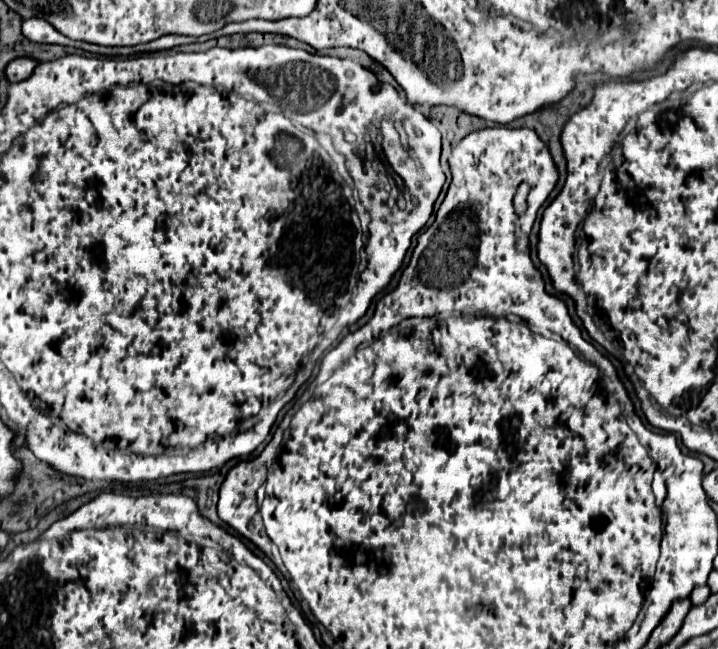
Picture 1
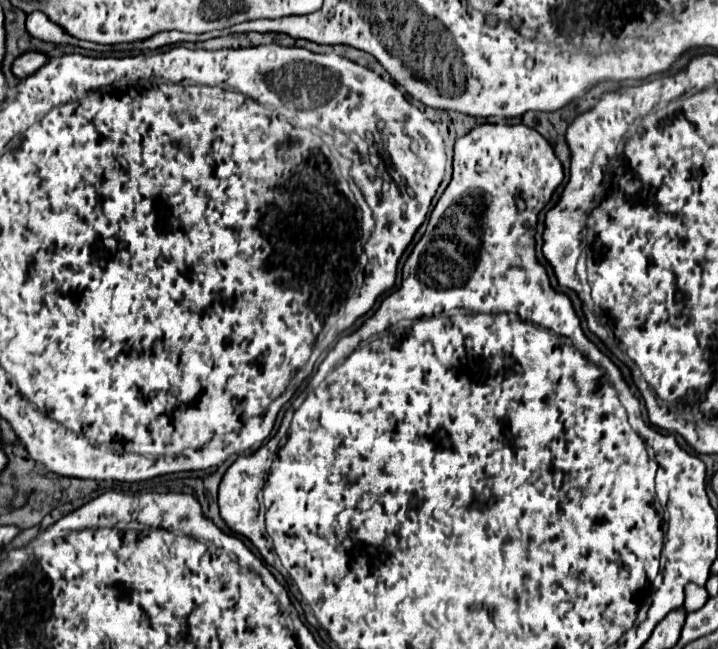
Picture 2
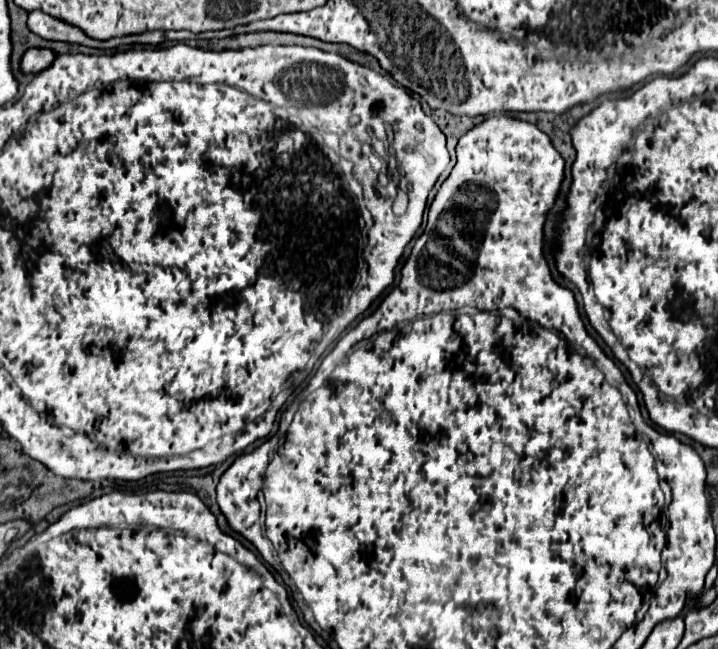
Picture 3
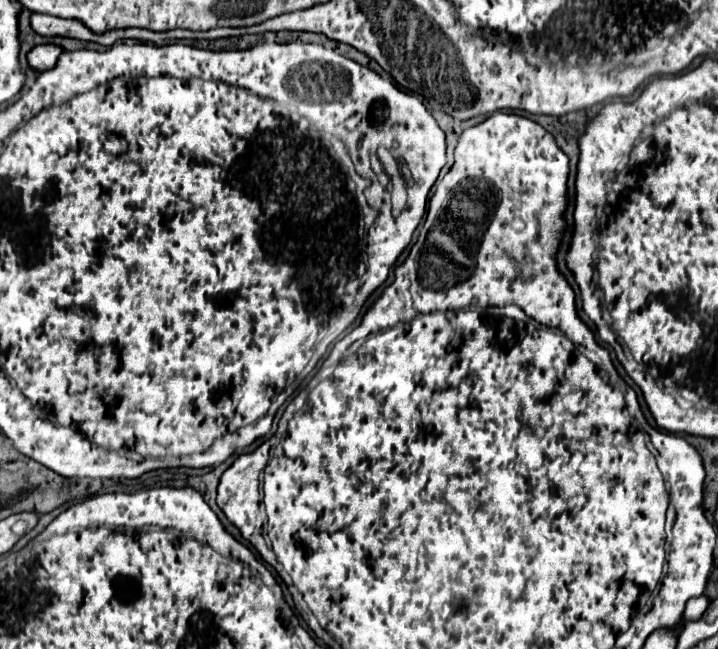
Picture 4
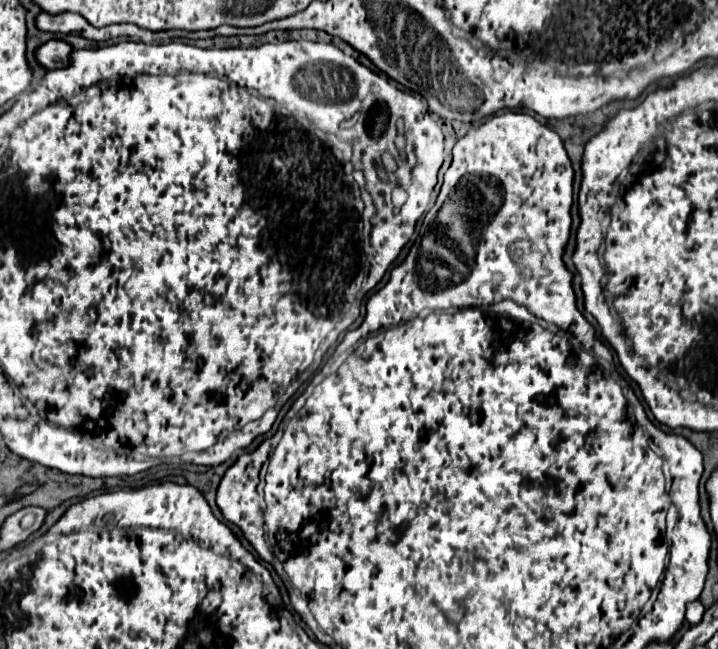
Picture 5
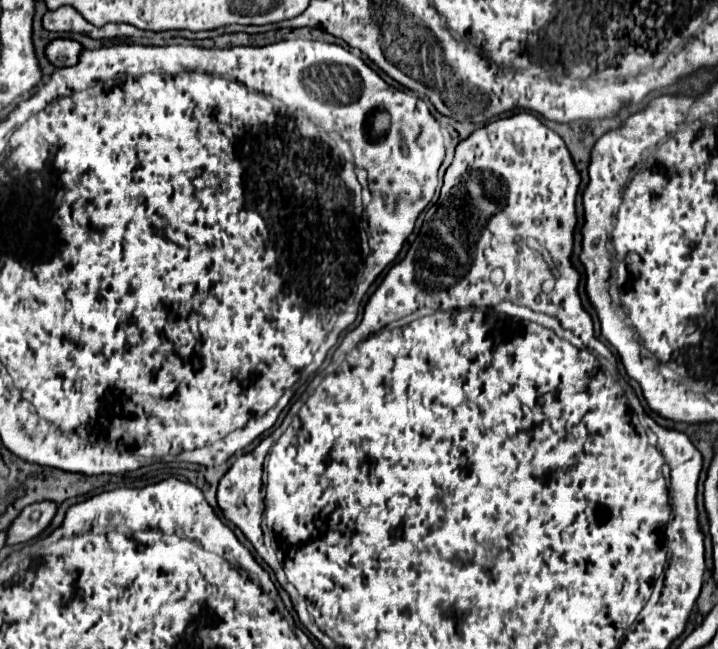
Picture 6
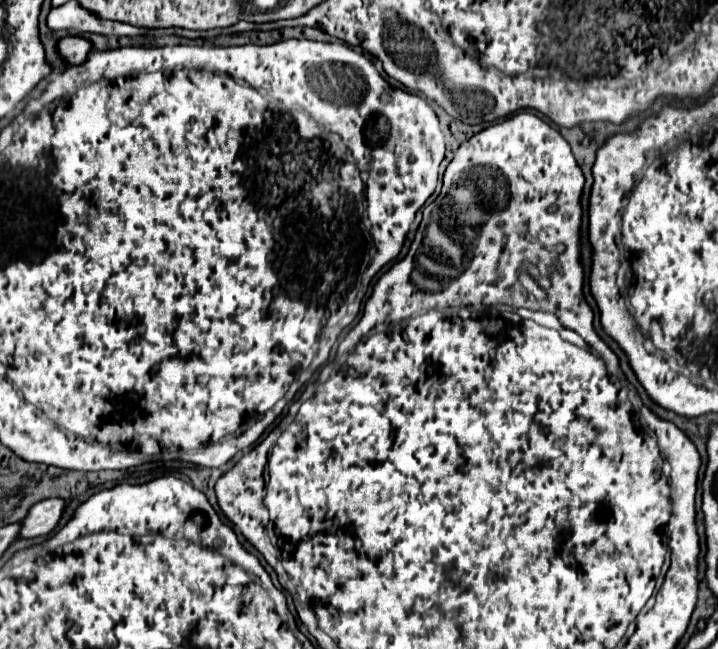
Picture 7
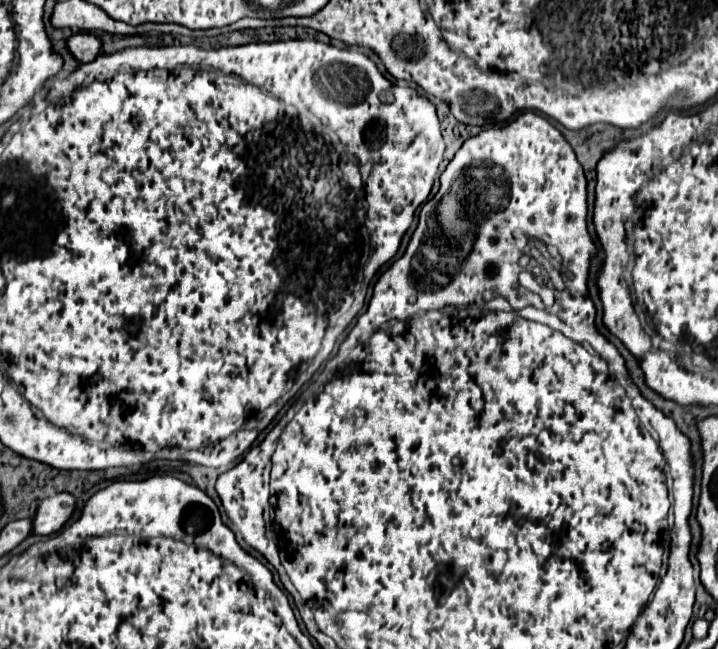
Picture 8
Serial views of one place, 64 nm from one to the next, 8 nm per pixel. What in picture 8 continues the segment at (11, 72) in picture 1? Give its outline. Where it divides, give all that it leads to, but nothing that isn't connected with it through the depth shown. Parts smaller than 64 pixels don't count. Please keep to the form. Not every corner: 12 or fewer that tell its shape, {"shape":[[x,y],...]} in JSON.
{"shape":[[74,34],[66,46],[78,62],[100,54],[100,40],[92,34]]}

